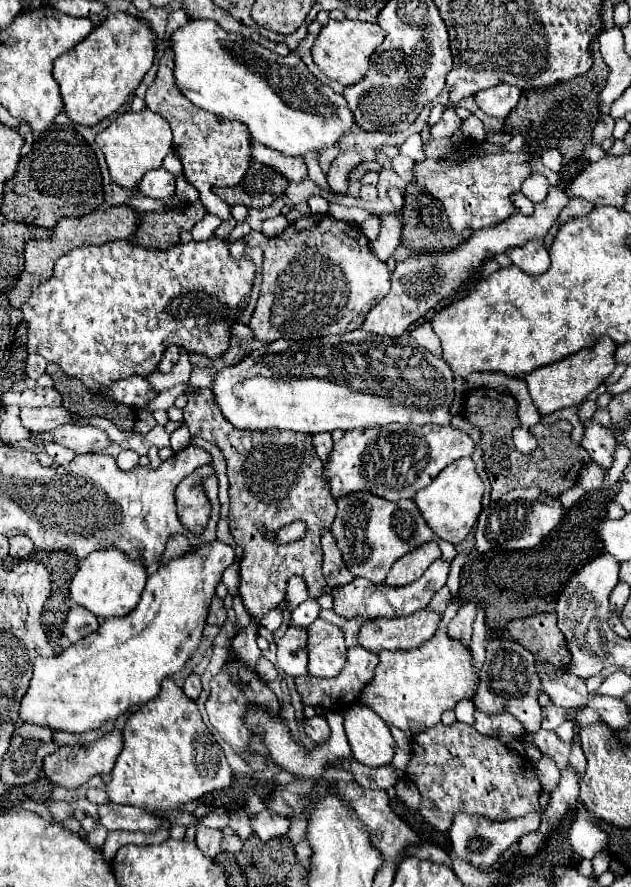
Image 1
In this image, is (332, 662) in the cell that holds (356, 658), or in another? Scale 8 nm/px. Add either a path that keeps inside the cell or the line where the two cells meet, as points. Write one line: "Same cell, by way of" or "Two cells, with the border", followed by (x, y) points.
Two cells, with the border (309, 674), (322, 679), (338, 677), (346, 664), (347, 649)

